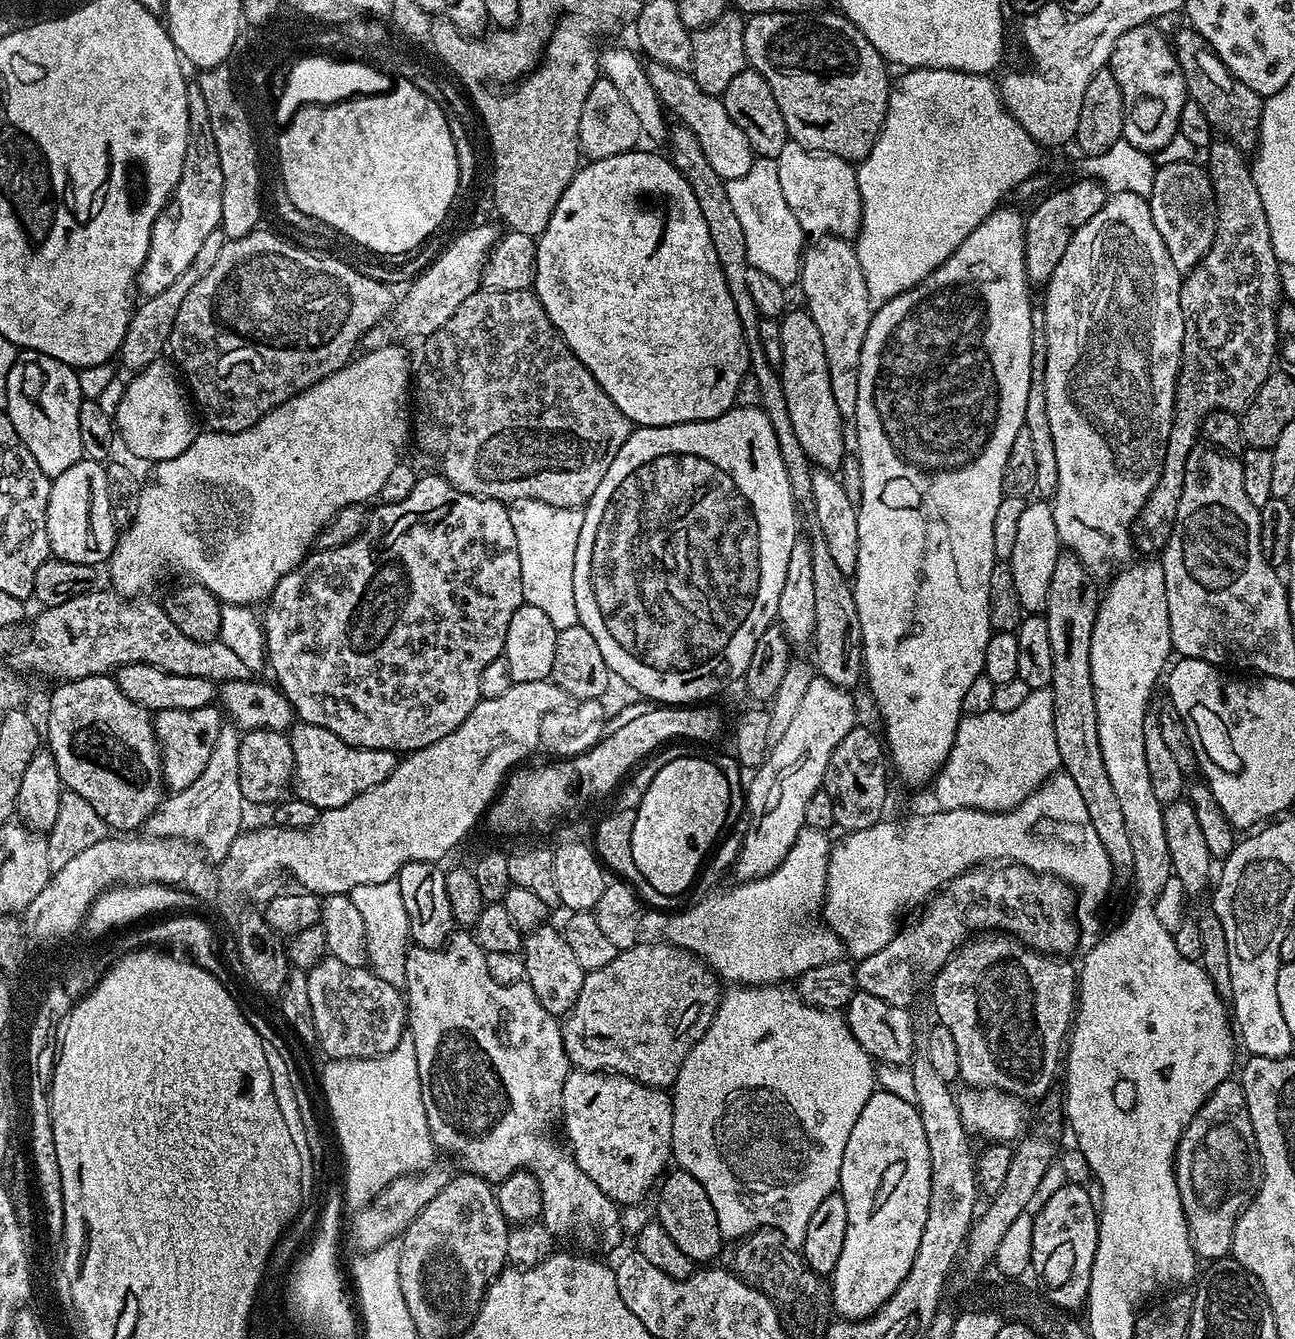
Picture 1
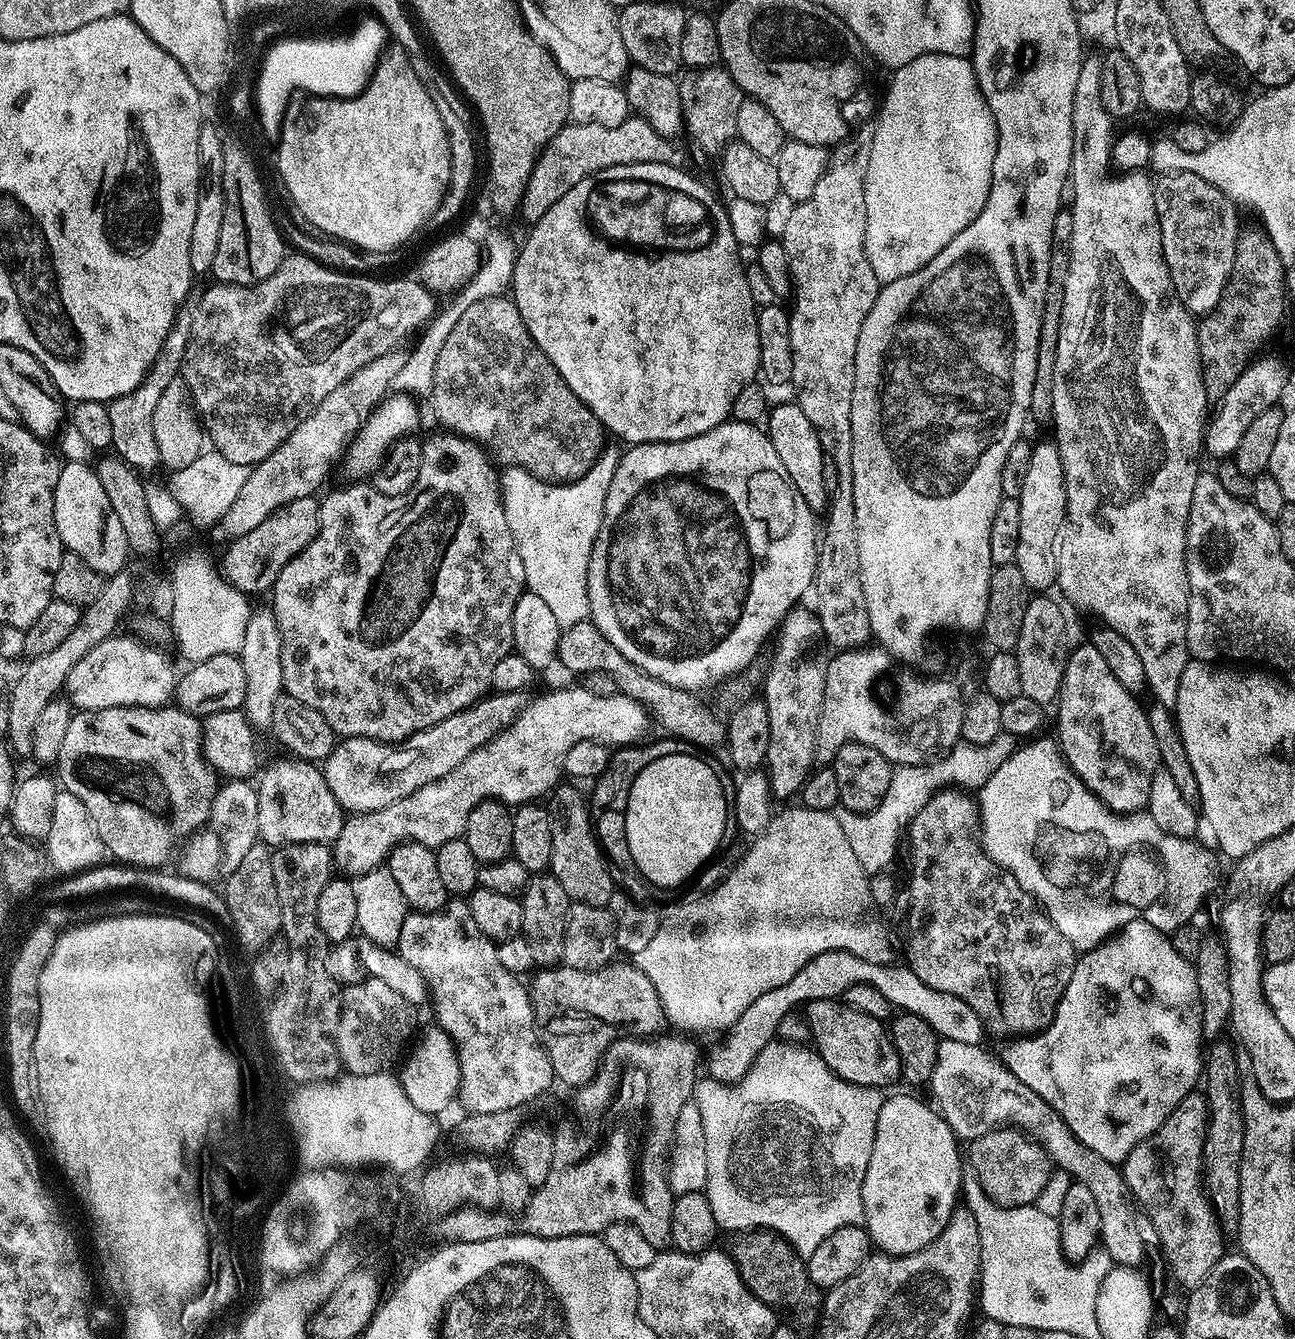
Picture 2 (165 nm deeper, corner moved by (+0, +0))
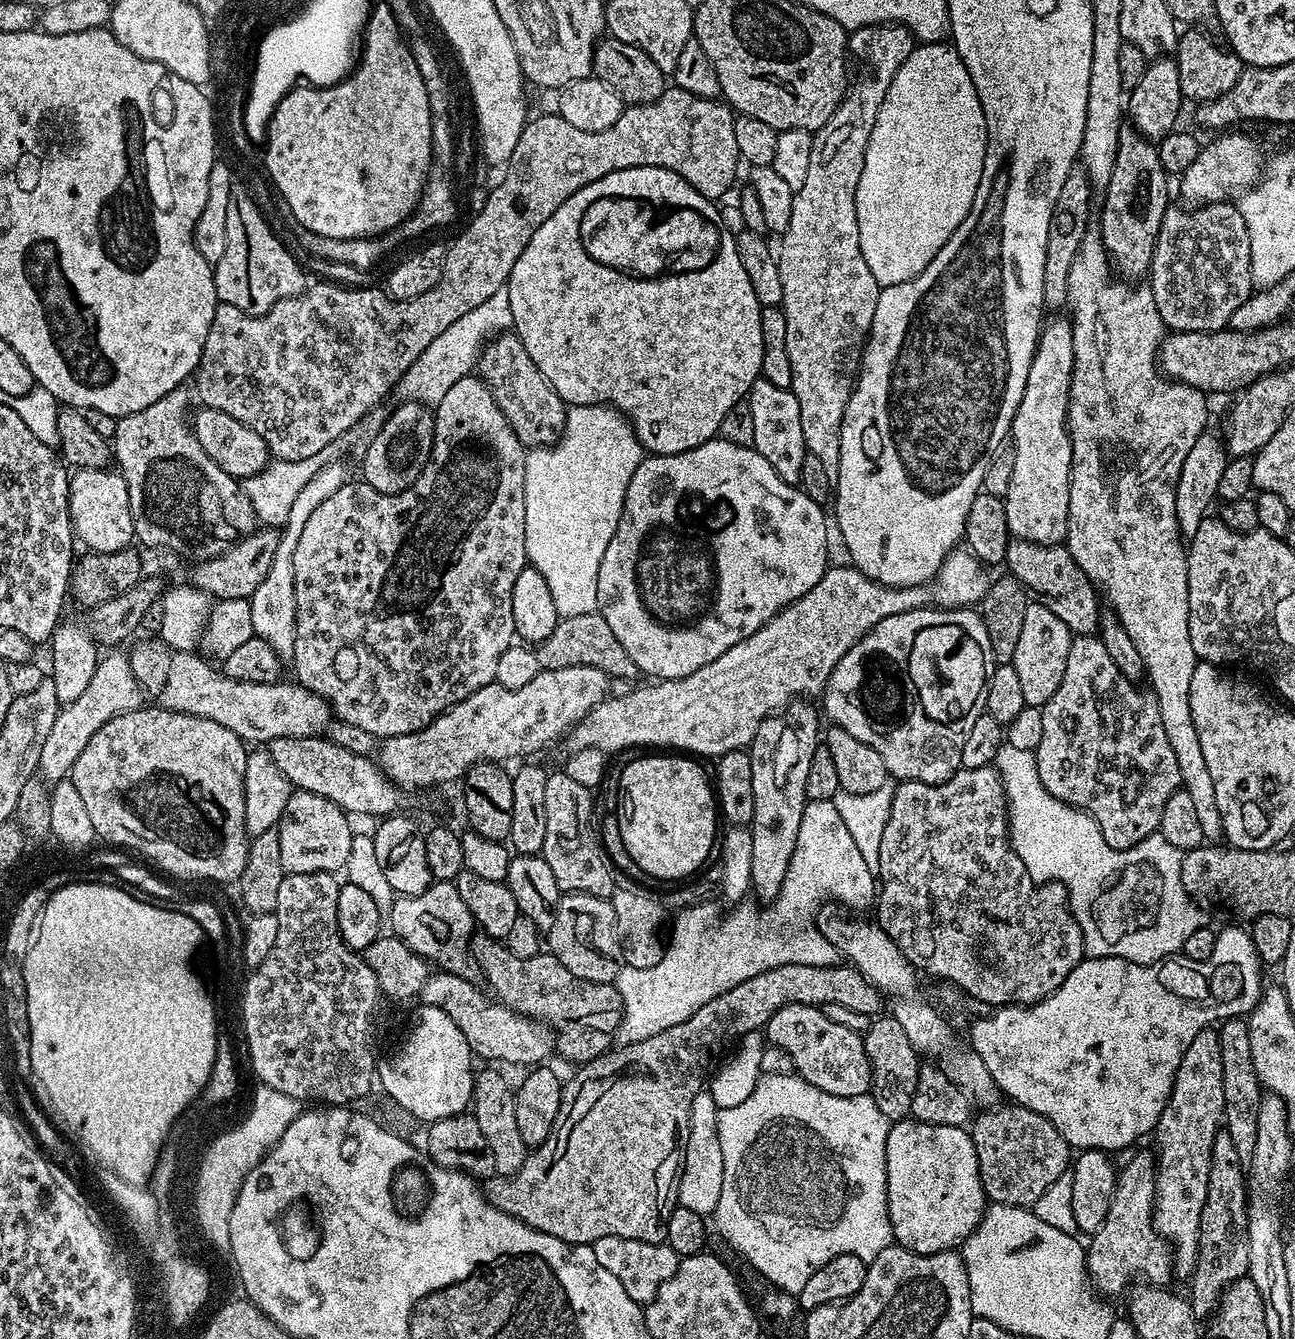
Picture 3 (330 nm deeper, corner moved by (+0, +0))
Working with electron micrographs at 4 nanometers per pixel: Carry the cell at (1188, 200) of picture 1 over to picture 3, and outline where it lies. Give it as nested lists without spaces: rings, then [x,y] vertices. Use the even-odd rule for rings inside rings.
[[[1208,202],[1193,212],[1170,206],[1164,212],[1152,251],[1150,287],[1158,312],[1169,329],[1177,332],[1223,332],[1238,306],[1254,292],[1250,262],[1250,234],[1239,207],[1232,202]]]

